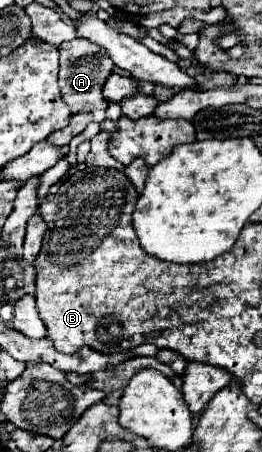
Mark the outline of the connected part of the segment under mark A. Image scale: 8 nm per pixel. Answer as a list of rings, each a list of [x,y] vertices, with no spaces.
[[[73,39],[69,43],[63,43],[59,47],[61,53],[61,69],[59,69],[59,89],[63,95],[63,101],[67,107],[77,113],[77,111],[89,111],[93,115],[95,123],[101,123],[105,119],[105,111],[109,101],[103,97],[103,85],[105,79],[113,73],[113,59],[109,59],[107,51],[99,49],[97,45],[91,45],[87,39]]]

